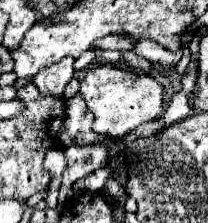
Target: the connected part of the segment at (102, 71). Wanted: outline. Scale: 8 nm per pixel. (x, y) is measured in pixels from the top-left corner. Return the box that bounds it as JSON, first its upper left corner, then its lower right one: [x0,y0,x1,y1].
[80,65,164,137]

